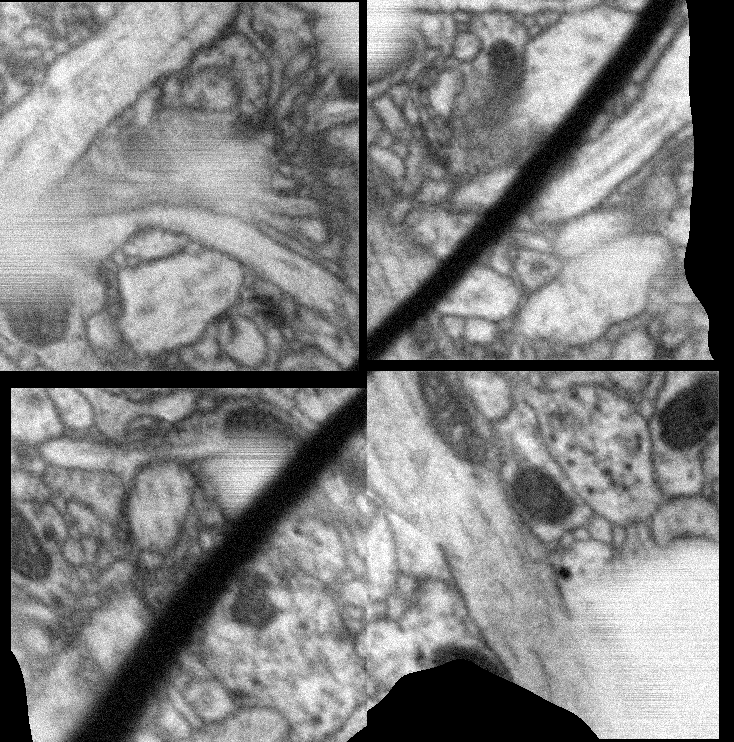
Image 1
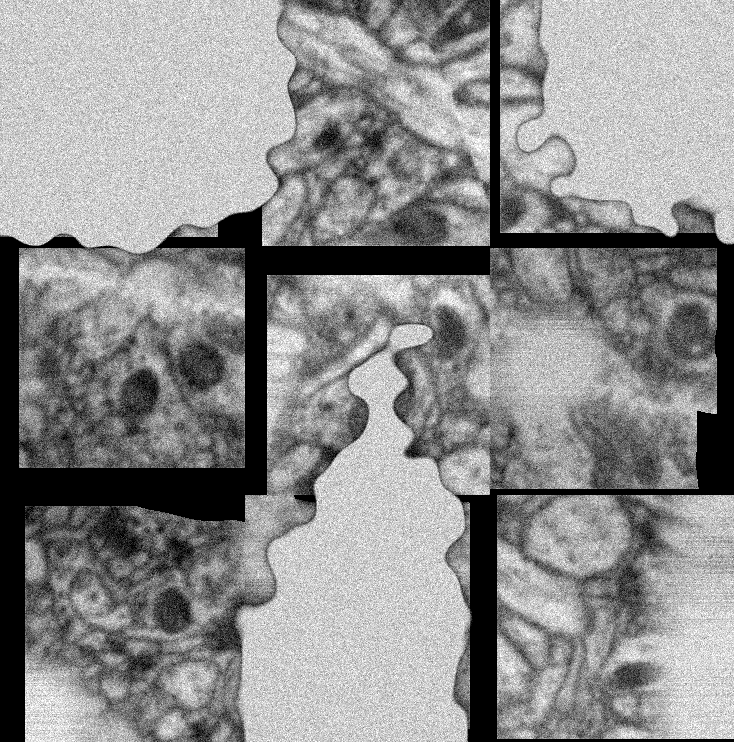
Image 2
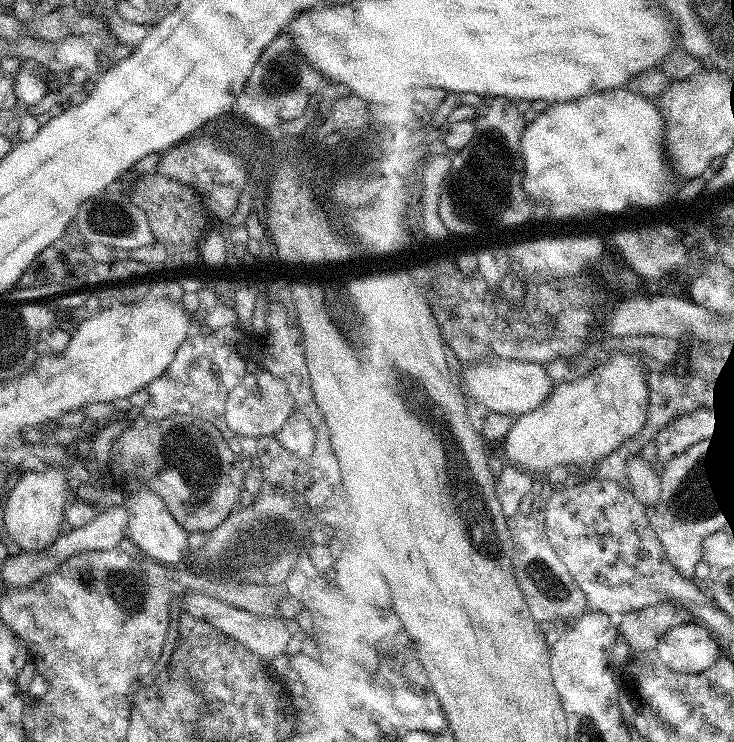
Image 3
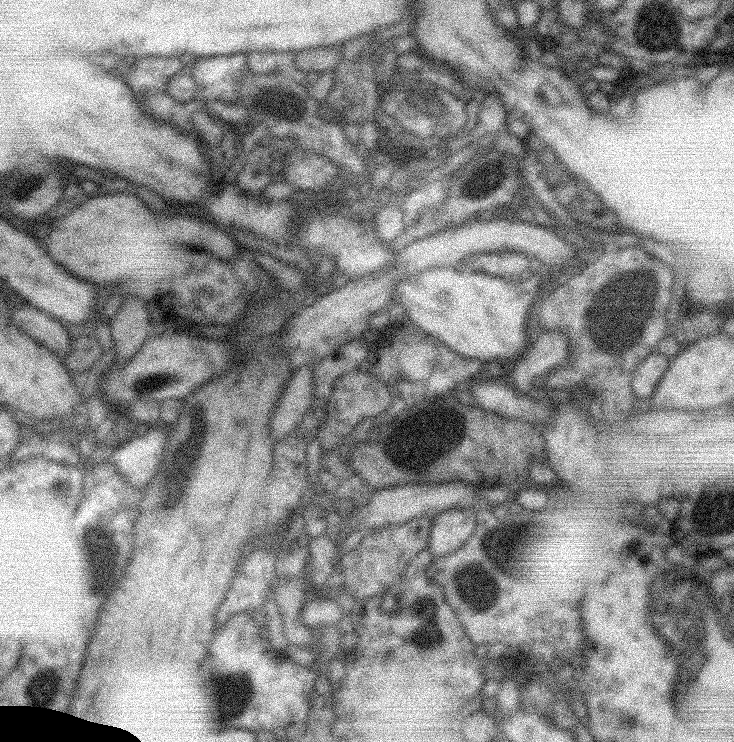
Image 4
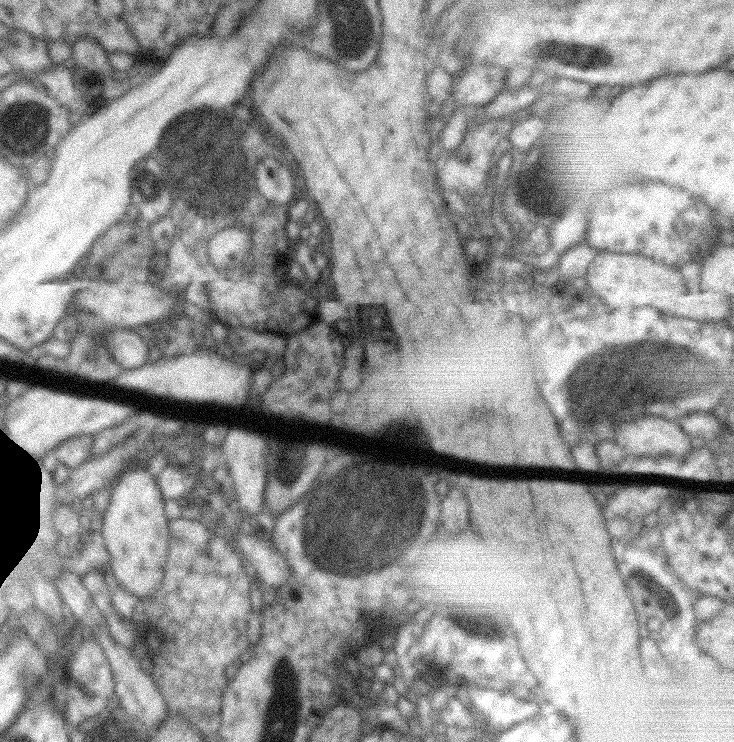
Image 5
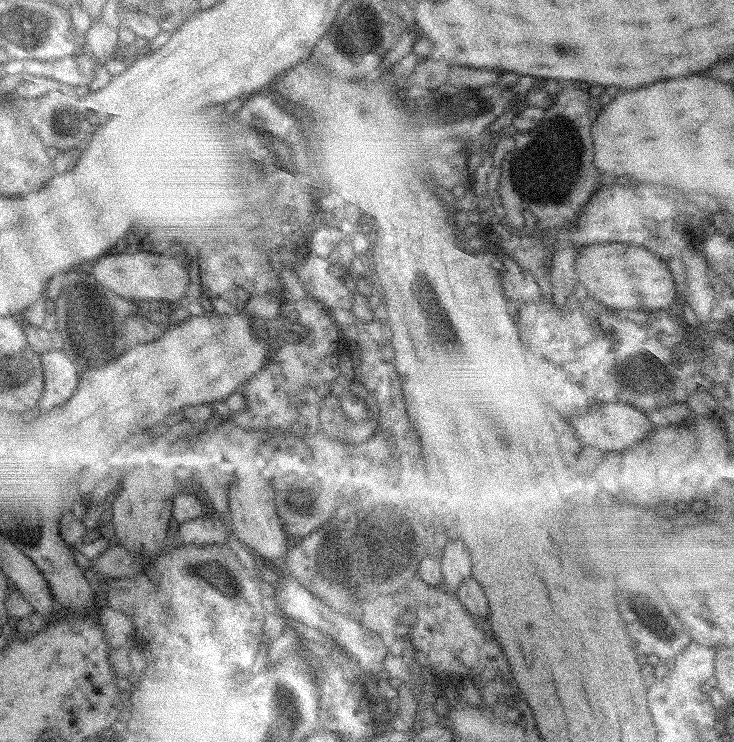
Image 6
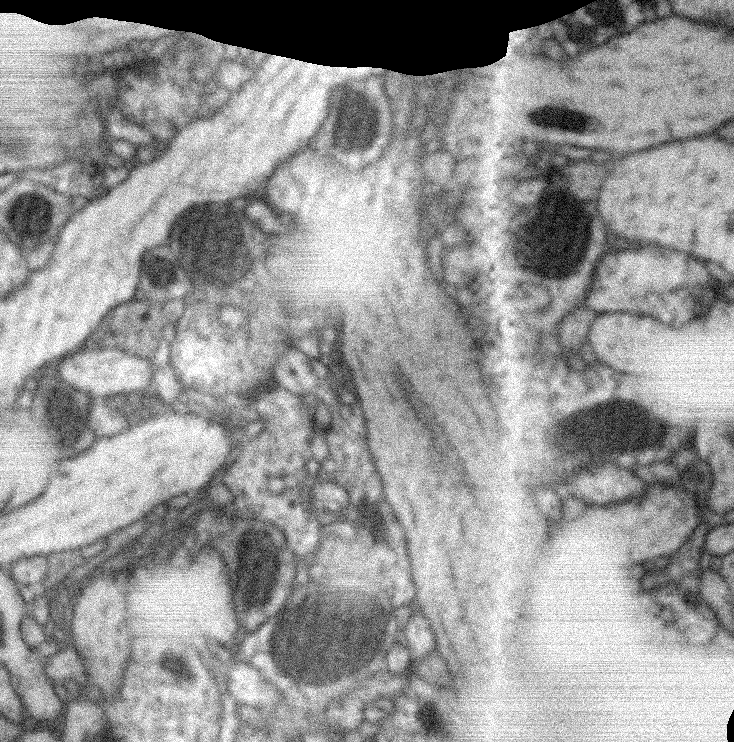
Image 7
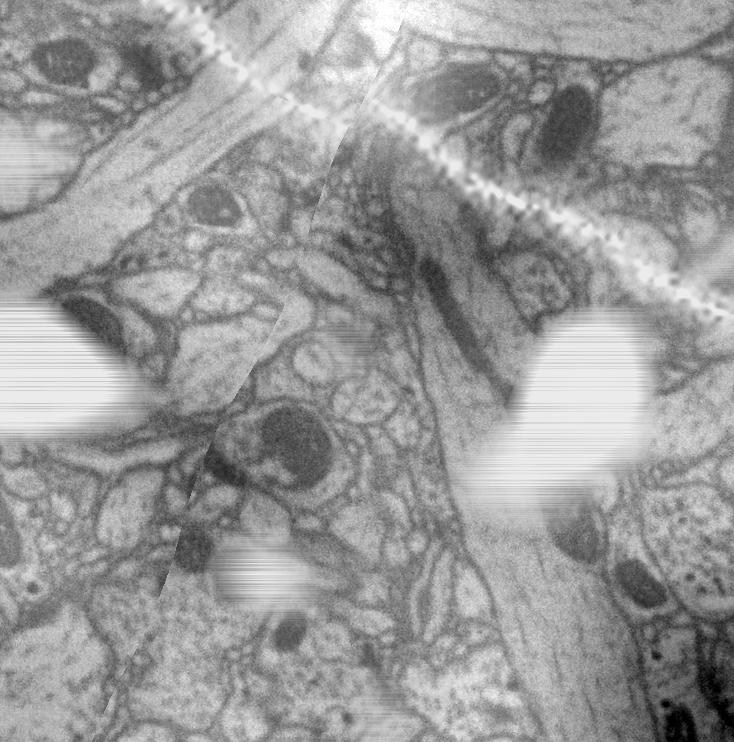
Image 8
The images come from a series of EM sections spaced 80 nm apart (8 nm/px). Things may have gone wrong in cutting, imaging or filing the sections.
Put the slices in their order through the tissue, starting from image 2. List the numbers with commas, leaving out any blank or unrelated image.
2, 4, 1, 8, 3, 6, 7, 5

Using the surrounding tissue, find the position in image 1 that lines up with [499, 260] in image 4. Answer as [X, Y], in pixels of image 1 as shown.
[154, 242]

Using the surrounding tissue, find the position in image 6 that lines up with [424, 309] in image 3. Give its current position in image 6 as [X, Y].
[521, 354]

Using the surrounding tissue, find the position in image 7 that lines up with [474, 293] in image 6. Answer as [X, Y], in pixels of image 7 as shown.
[448, 374]

